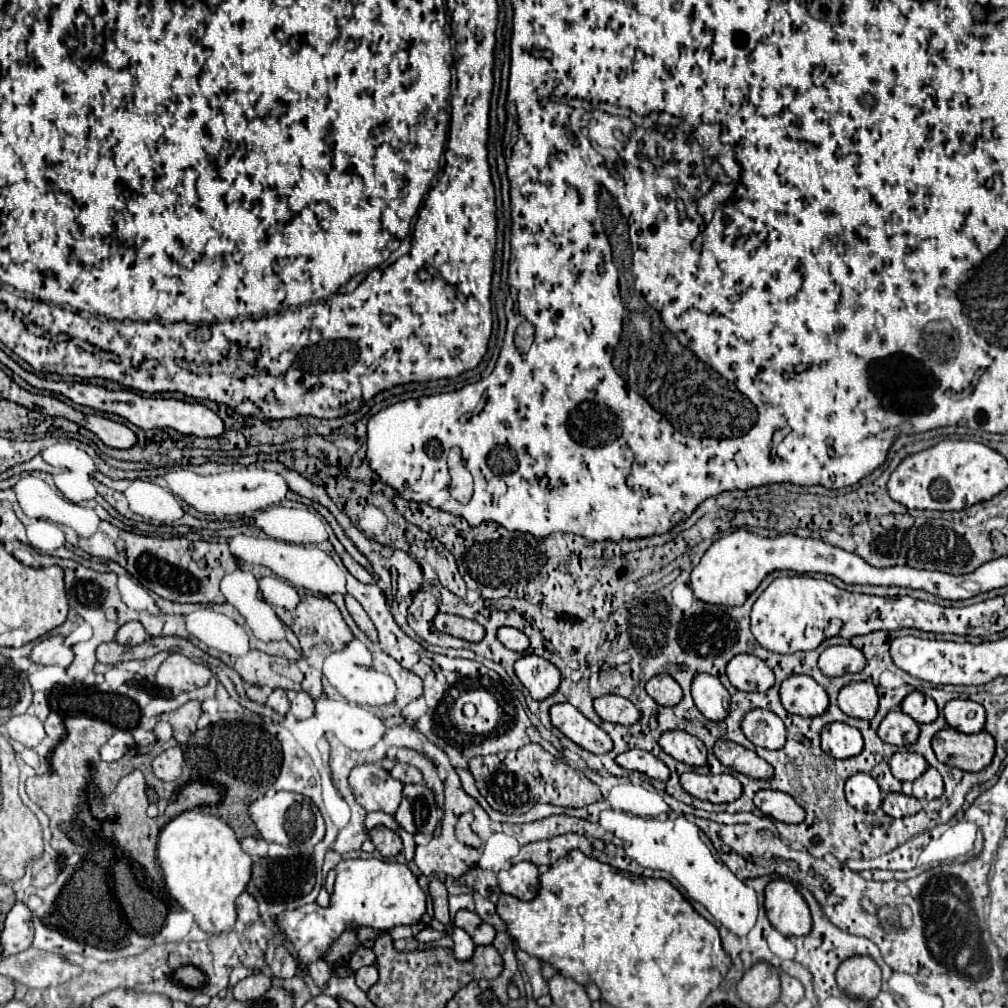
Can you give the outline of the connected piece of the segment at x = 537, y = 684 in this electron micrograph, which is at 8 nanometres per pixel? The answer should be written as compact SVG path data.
M523 655L515 661L515 675L533 699L545 699L559 687L559 669L539 655Z

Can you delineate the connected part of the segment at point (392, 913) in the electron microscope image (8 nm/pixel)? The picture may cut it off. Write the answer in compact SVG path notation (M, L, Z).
M375 857L347 859L335 867L335 873L335 891L327 909L317 903L309 903L299 909L285 911L277 919L279 929L287 935L305 965L321 959L331 945L329 941L335 941L349 927L367 925L375 929L391 929L395 925L417 923L425 913L427 893L419 887L417 877L403 863L381 861Z

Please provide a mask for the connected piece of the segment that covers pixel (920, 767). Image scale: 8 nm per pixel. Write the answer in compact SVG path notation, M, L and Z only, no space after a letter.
M897 751L891 757L889 767L891 767L891 773L893 773L895 779L899 779L899 781L915 781L927 769L927 763L917 753Z

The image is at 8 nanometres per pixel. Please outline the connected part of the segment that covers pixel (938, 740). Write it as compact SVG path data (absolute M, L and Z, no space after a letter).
M945 727L933 737L931 743L941 763L963 771L981 771L995 755L995 739L987 731L965 735Z

